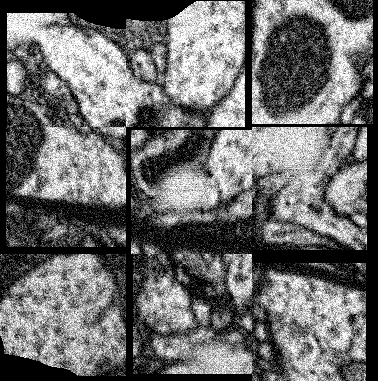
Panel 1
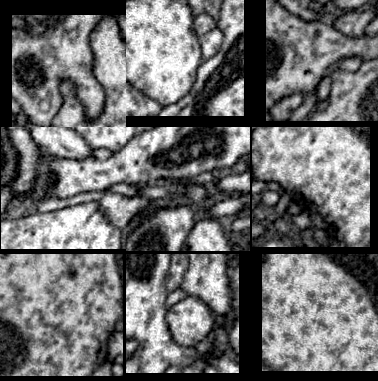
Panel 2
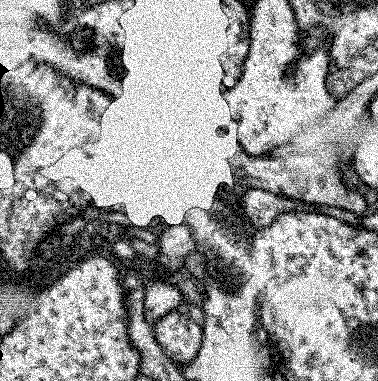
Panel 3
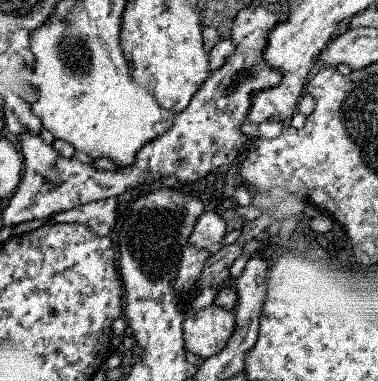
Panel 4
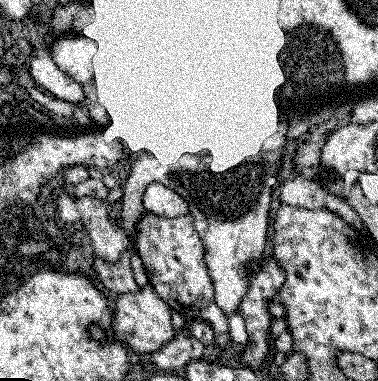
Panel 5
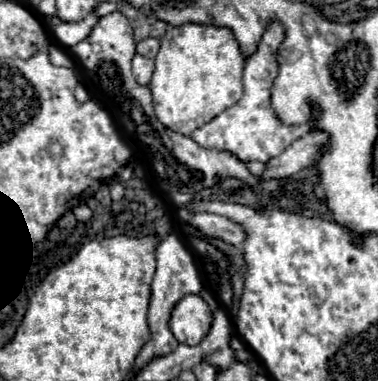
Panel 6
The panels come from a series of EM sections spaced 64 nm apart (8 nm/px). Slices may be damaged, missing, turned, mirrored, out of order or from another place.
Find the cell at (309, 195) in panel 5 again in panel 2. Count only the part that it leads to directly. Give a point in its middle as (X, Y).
(118, 210)

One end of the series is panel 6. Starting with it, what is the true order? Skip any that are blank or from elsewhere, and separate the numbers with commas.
6, 2, 3, 4, 1, 5

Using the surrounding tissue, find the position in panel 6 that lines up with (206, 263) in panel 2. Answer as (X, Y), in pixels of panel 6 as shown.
(173, 260)

